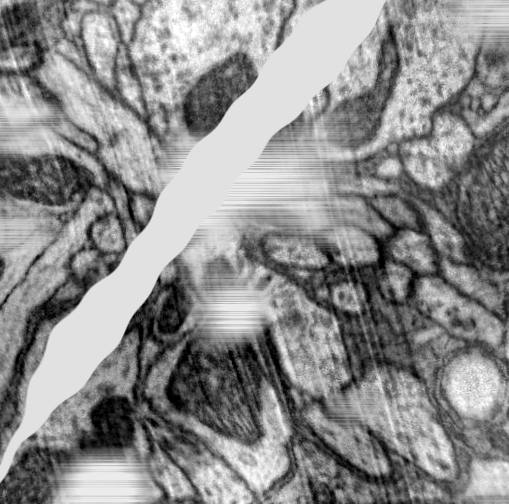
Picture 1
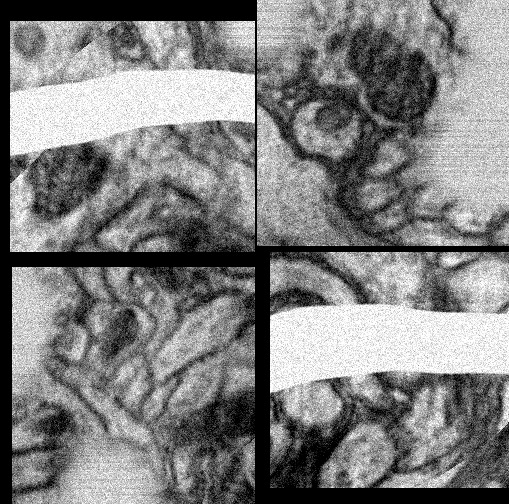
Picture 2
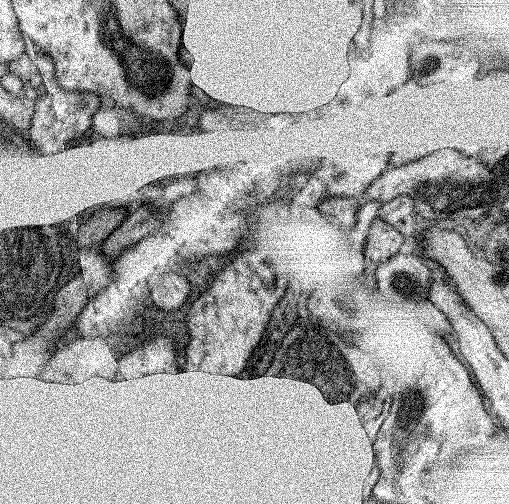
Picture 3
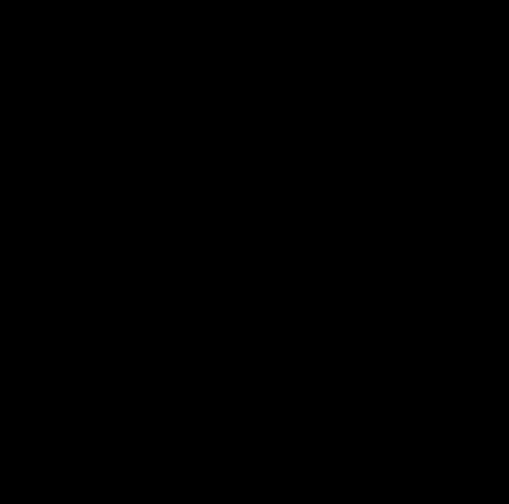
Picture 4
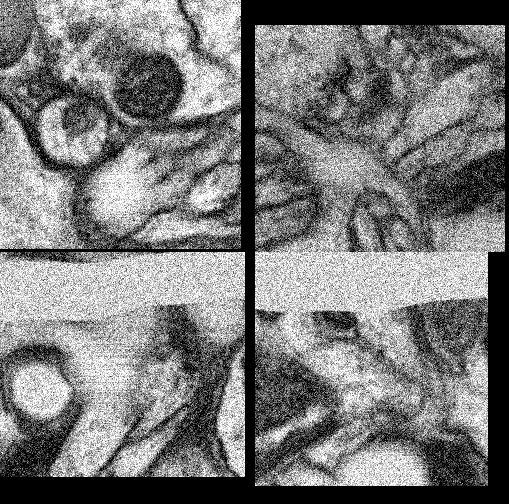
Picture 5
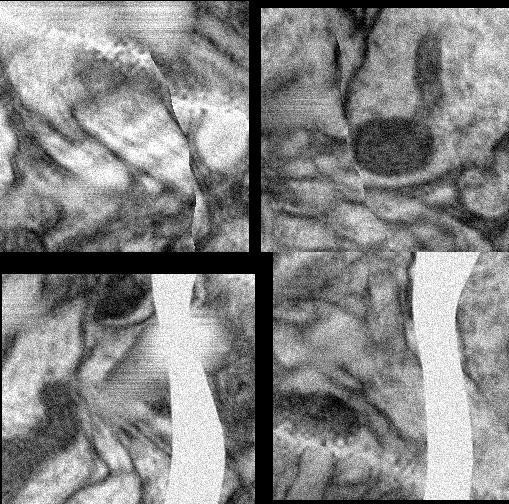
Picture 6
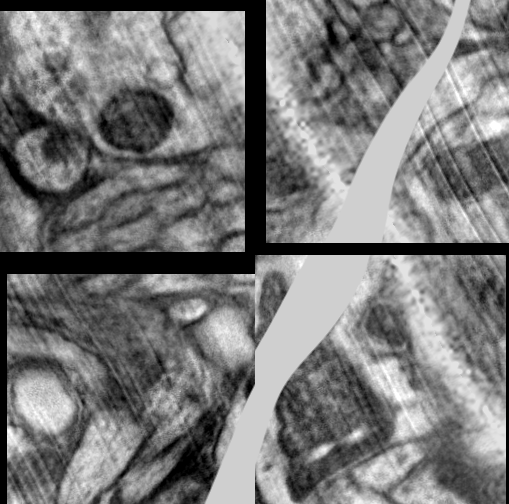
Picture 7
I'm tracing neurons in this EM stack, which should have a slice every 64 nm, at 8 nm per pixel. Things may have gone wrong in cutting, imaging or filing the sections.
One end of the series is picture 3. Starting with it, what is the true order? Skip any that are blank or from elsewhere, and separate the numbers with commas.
3, 1, 6, 7, 5, 2

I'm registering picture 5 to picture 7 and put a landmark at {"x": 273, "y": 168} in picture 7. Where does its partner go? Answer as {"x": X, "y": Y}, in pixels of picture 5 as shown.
{"x": 277, "y": 167}

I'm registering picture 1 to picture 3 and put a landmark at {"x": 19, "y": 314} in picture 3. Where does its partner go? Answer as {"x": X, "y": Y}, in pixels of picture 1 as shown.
{"x": 508, "y": 257}

